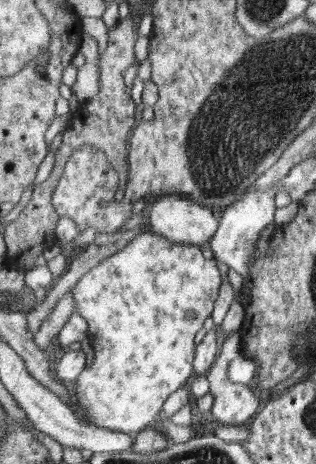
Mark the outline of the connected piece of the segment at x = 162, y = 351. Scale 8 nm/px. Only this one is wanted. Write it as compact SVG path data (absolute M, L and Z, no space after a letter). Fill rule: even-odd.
M151 230L135 237L123 249L105 258L79 280L79 283L72 289L73 297L75 297L75 303L77 303L76 312L81 313L89 321L90 337L87 348L92 348L92 355L88 356L87 367L79 374L79 378L74 383L75 389L73 389L72 403L78 405L77 412L85 423L136 436L137 433L144 431L155 420L163 416L164 405L169 400L169 397L181 390L183 386L188 385L195 375L194 359L198 346L195 345L195 339L197 339L197 333L203 329L207 317L211 317L211 313L213 313L213 307L215 307L215 301L219 297L219 289L221 289L221 283L223 282L221 280L221 271L217 267L217 259L207 259L199 245L172 242L169 238L153 233ZM189 313L195 313L195 318L186 319L185 317Z

